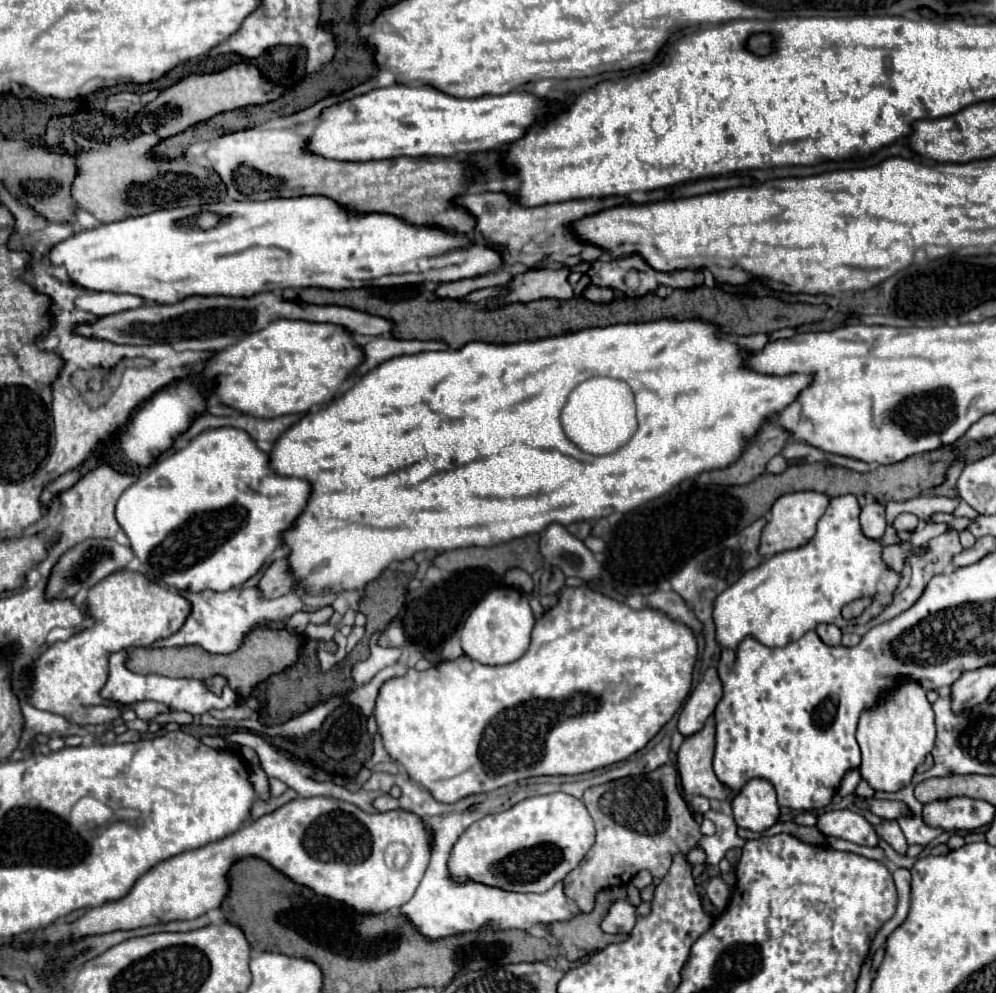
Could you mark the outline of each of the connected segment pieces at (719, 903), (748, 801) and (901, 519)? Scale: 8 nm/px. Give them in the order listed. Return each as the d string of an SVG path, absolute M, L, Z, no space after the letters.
M720 876L712 878L710 884L706 886L706 892L708 892L708 898L712 900L712 904L716 906L718 912L722 912L730 900L730 888L726 882L722 882Z
M750 780L732 800L734 820L740 828L764 832L778 822L780 808L776 792L766 780Z
M900 514L896 520L894 520L894 528L898 530L898 532L904 532L904 530L908 530L908 532L912 532L914 528L916 528L916 524L918 524L918 516L914 516L914 514Z

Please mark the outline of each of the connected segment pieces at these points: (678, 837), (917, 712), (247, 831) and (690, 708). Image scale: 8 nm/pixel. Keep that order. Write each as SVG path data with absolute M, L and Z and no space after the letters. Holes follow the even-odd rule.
M660 766L642 776L612 780L584 792L582 802L596 824L596 842L584 860L564 878L564 894L582 910L594 908L596 894L610 886L628 884L640 870L650 870L656 882L668 874L672 856L688 852L702 838L680 788L674 766Z
M902 682L874 710L860 716L856 742L862 750L860 774L874 792L898 792L912 782L914 770L934 748L934 712L918 682Z
M330 796L296 798L254 822L246 822L238 832L218 842L176 854L156 864L134 884L126 898L92 908L72 924L48 928L32 942L58 942L68 940L70 936L80 938L86 934L106 934L114 930L134 930L172 920L198 918L222 904L228 894L230 868L248 856L270 862L296 884L308 886L320 896L344 902L358 912L394 912L414 896L428 866L430 852L432 832L414 812L390 810L368 814L350 802ZM390 842L406 846L404 852L396 854L394 866L386 864L384 858Z
M710 668L706 670L702 682L688 696L678 716L678 732L682 736L692 736L700 728L704 728L706 718L714 712L720 698L722 698L722 684L716 674L716 668Z

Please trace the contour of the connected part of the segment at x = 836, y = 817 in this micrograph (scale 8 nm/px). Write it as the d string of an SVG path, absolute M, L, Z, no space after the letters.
M832 810L818 816L816 828L826 836L836 836L862 846L878 846L878 836L868 820L852 810Z

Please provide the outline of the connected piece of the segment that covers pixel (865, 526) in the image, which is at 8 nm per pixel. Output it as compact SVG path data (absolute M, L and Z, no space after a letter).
M870 500L862 508L860 524L862 524L862 532L868 538L874 538L874 540L882 538L884 528L886 528L886 506L880 504L880 502L876 502L876 500Z

